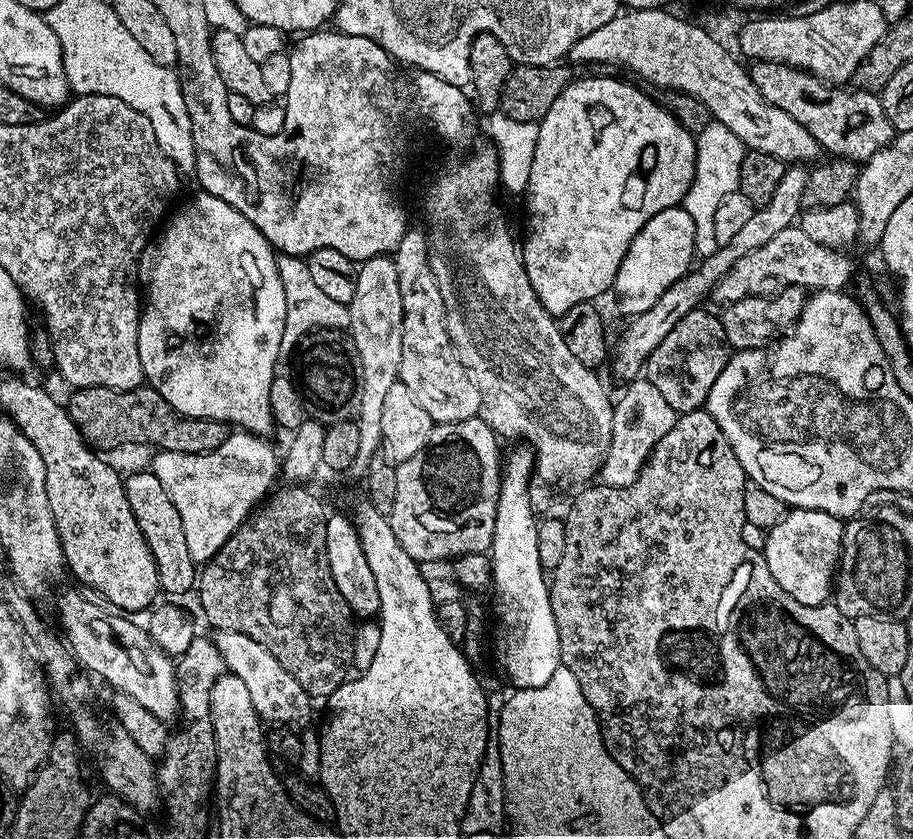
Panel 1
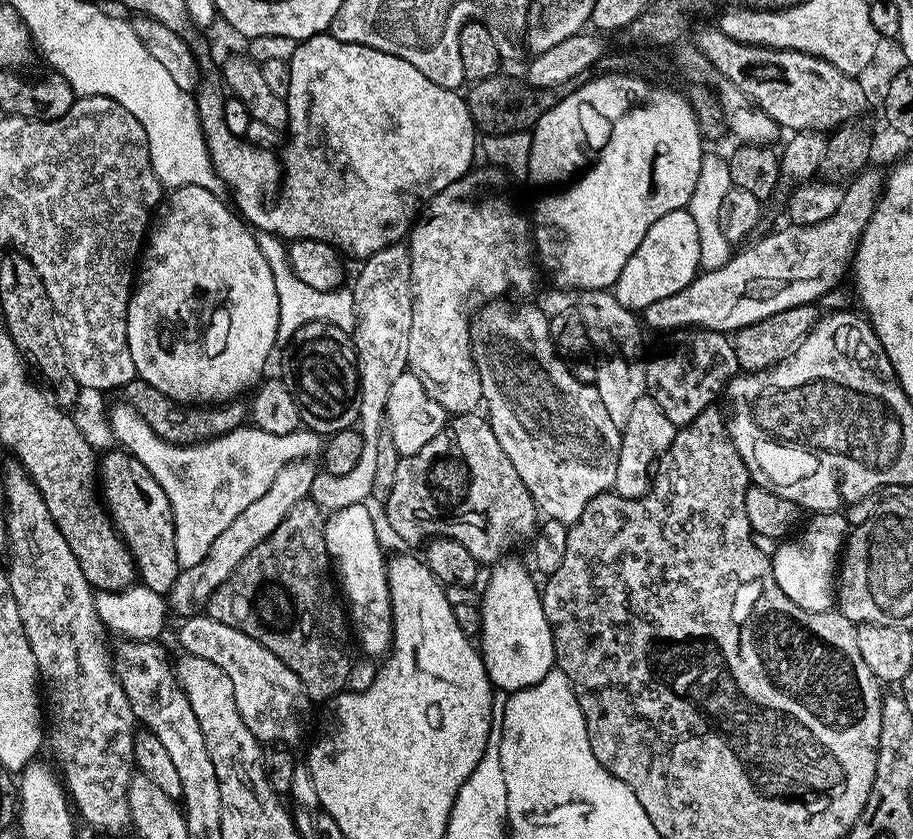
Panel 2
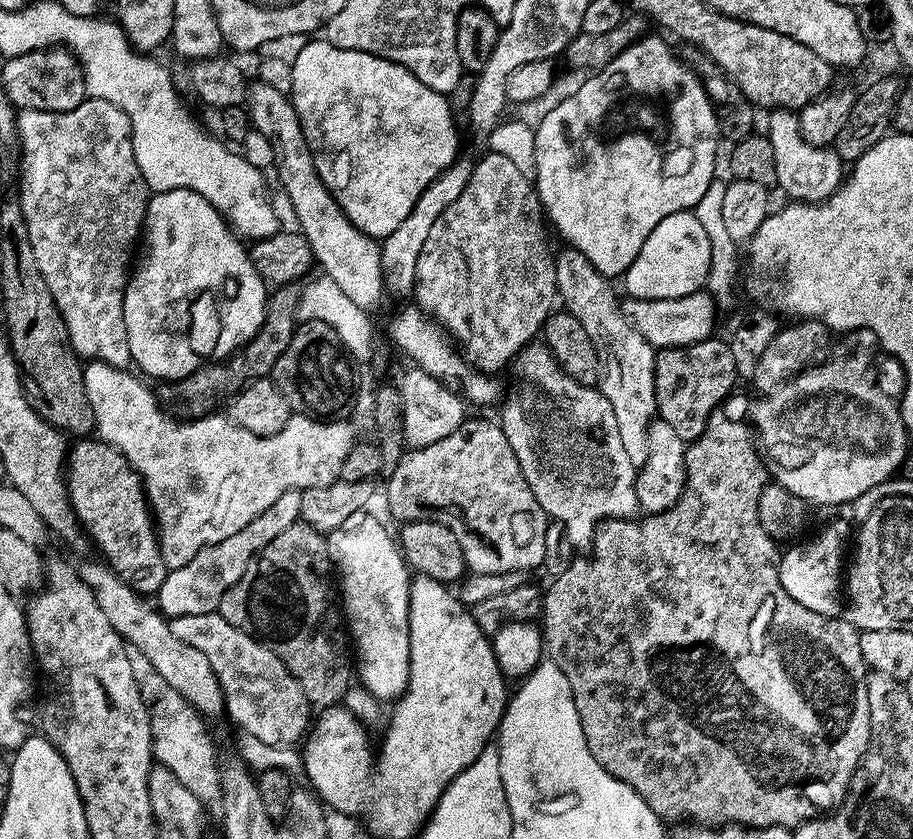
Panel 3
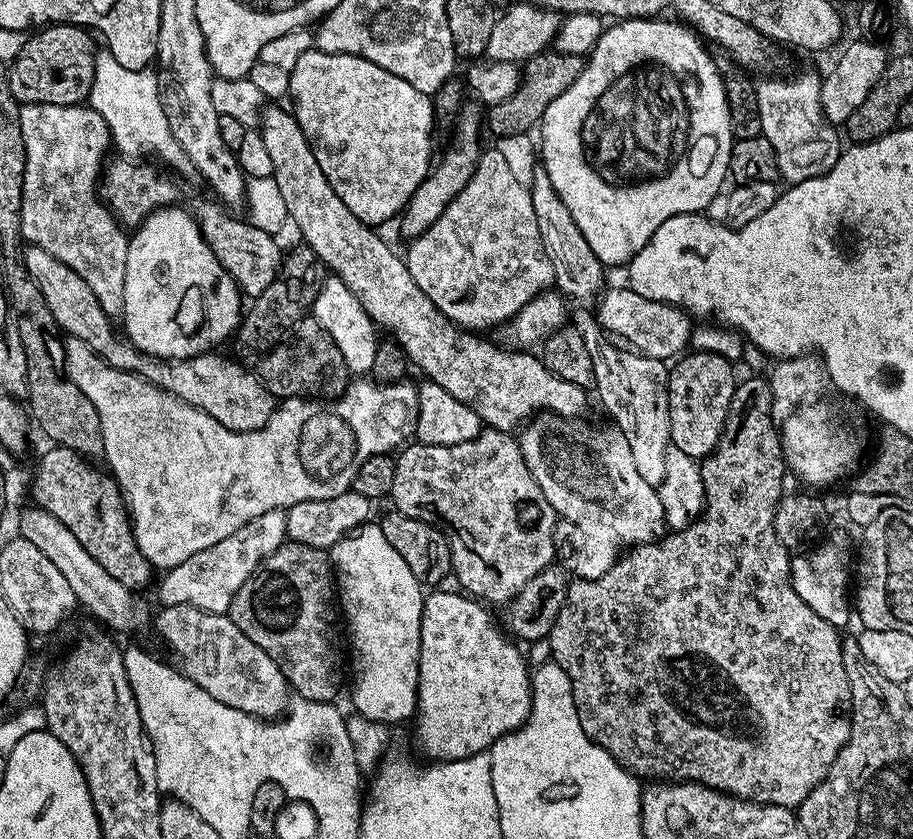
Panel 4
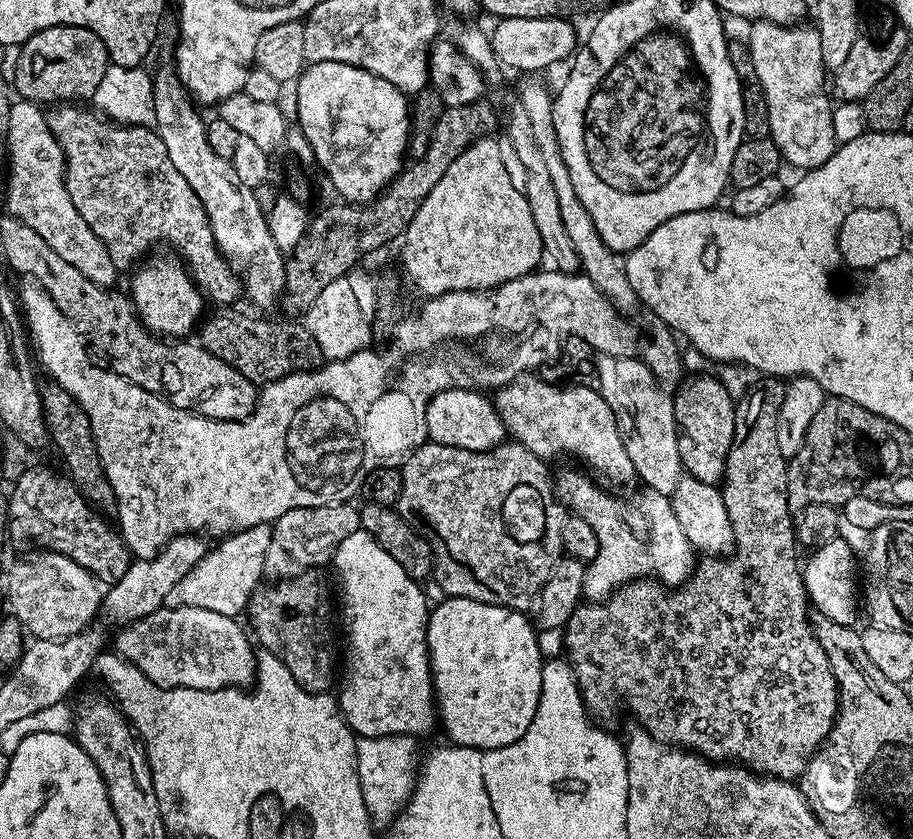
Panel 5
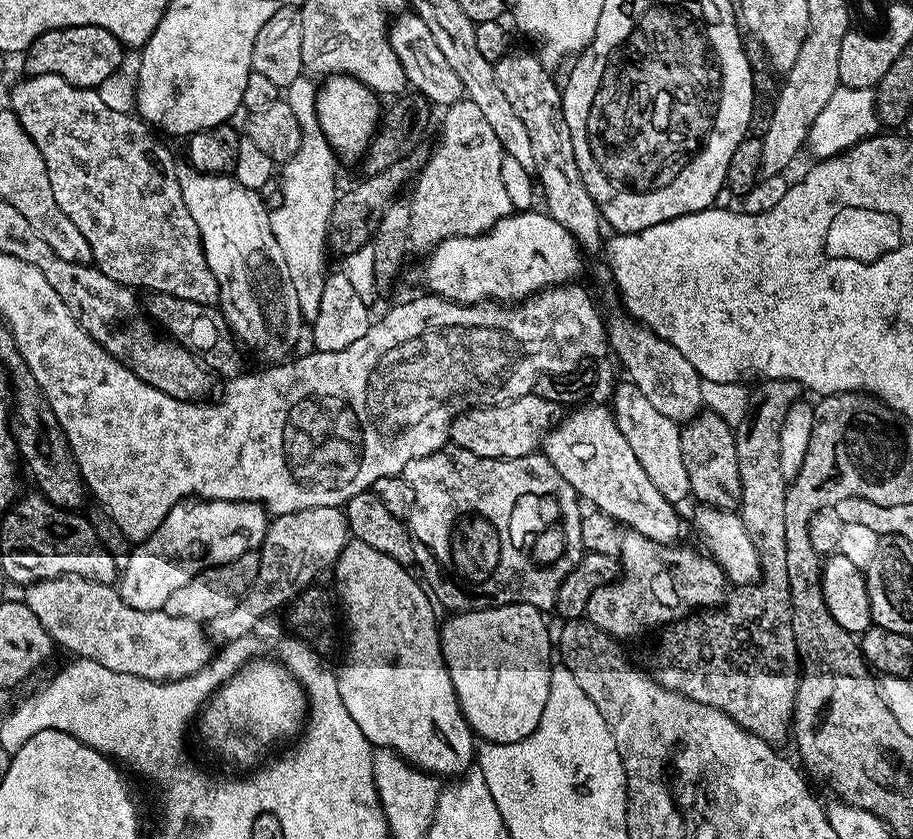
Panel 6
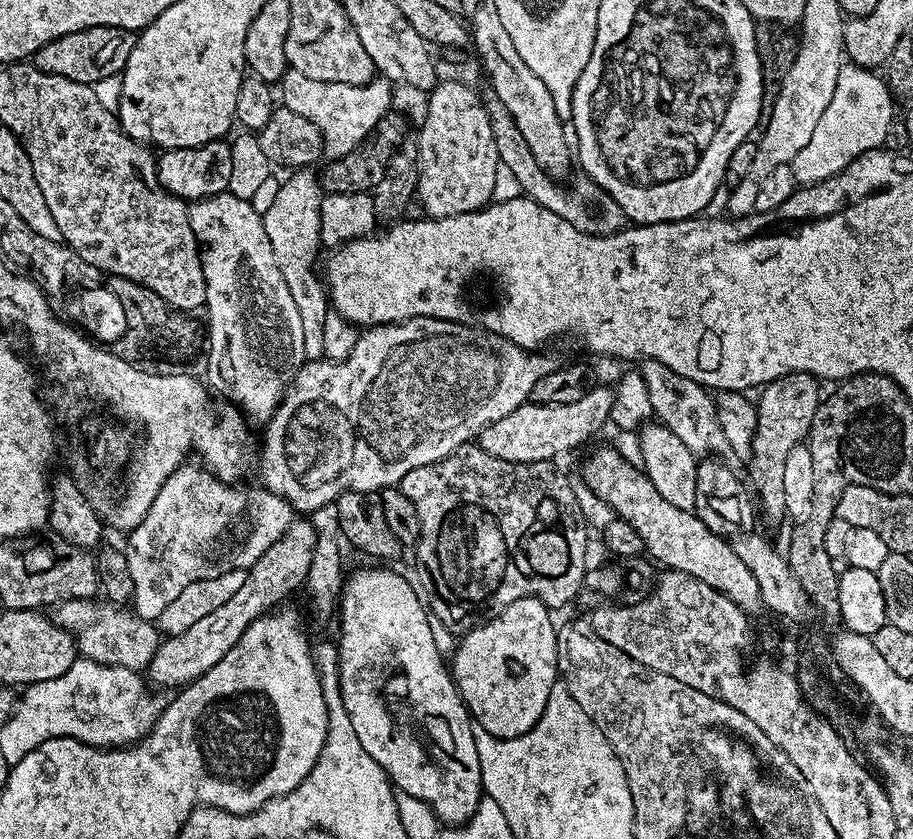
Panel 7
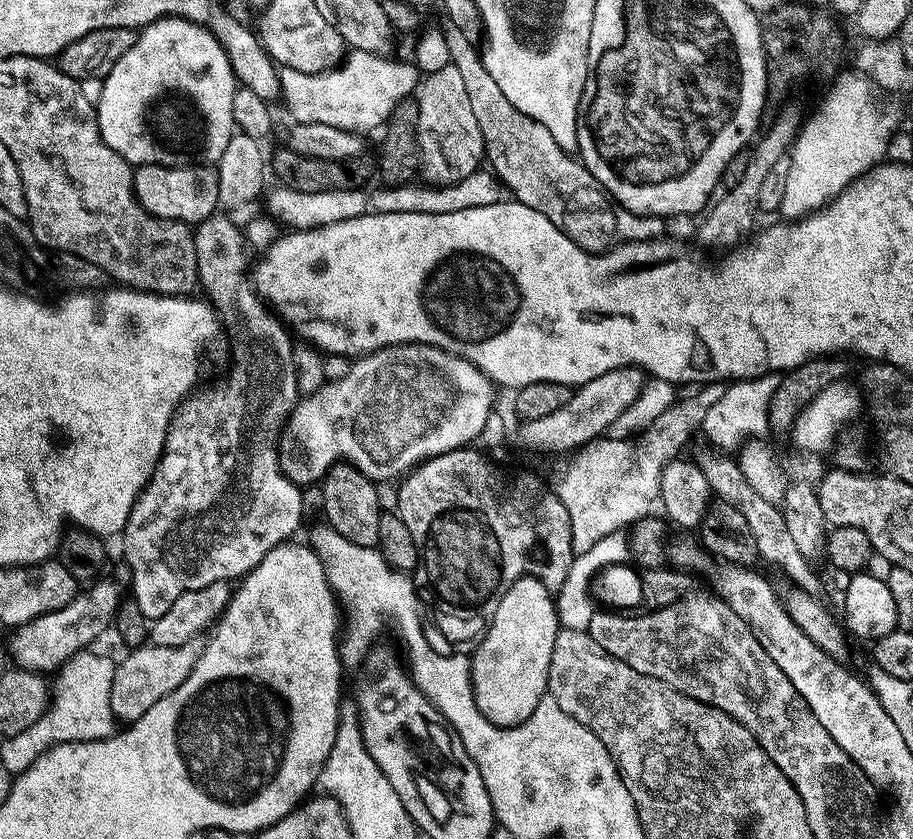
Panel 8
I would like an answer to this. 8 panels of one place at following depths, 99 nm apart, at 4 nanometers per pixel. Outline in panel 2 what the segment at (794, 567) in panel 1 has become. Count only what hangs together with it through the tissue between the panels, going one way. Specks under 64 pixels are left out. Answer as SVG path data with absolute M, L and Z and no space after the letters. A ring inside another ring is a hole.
M843 511L817 512L811 519L809 524L807 521L791 538L777 543L776 553L773 551L770 559L774 578L790 602L802 606L802 610L826 612L834 604L834 593L838 588L838 565L850 525Z

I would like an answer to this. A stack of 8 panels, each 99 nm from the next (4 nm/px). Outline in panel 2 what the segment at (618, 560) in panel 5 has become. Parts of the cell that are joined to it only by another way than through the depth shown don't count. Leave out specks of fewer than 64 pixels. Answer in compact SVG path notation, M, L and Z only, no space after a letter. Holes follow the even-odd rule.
M504 302L485 303L488 305L477 316L475 313L470 320L472 325L472 357L480 374L482 394L484 395L483 403L486 408L488 404L486 419L494 430L494 438L498 438L502 450L506 450L506 458L510 458L510 463L514 465L514 470L518 470L518 478L522 478L526 490L530 490L532 500L536 503L537 509L549 520L557 520L563 524L570 525L578 522L578 518L582 518L582 510L586 510L586 506L590 501L598 498L603 492L610 492L615 489L616 479L618 478L622 429L614 426L613 420L610 419L610 413L607 412L606 406L602 403L602 394L598 394L595 383L578 379L564 357L557 352L556 344L552 340L552 325L549 313L544 313L542 309L535 308L532 304L520 304L517 308L511 308L508 304L500 303Z

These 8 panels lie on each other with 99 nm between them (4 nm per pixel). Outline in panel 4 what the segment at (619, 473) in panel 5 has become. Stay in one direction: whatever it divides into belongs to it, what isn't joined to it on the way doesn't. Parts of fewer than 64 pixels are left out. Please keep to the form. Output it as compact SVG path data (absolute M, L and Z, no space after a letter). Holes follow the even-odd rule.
M269 103L262 111L260 111L260 122L258 125L258 131L262 142L266 142L266 150L270 154L270 162L274 165L272 175L278 182L278 190L282 193L282 198L286 202L286 210L288 211L288 219L296 228L300 231L300 236L303 243L310 250L314 250L314 254L318 257L322 263L324 263L325 269L329 273L333 272L333 277L336 280L346 282L346 286L354 294L354 298L358 298L358 302L362 302L362 310L366 310L366 314L371 318L373 324L377 329L386 331L390 334L391 339L395 340L397 344L402 346L402 350L408 355L409 365L413 369L420 371L424 378L427 378L431 383L442 386L442 390L446 390L446 394L452 395L453 398L458 398L458 402L466 402L466 406L470 406L470 410L474 410L474 414L478 414L481 425L489 428L496 428L500 432L506 432L509 434L515 433L517 429L528 423L533 416L537 414L543 414L546 412L552 412L556 416L571 416L573 418L580 418L585 415L584 411L588 408L588 396L583 392L583 387L580 384L570 382L566 378L561 376L555 376L552 373L551 367L547 363L544 364L538 357L532 356L531 351L528 350L509 350L499 343L493 342L491 344L488 340L483 340L483 335L477 334L472 330L461 330L457 325L452 323L450 318L446 318L446 314L442 314L442 310L438 310L434 306L434 302L430 302L430 298L426 298L426 294L422 294L422 290L418 290L418 282L414 282L414 278L410 274L405 257L400 256L379 236L377 229L370 224L363 224L354 214L350 214L350 210L346 210L346 202L342 202L342 198L338 198L338 194L334 190L334 186L330 186L330 182L326 182L326 174L322 174L322 166L318 166L318 158L314 158L314 150L310 150L310 146L306 142L306 134L302 134L302 126L298 126L295 115L287 107L281 106L279 103Z

